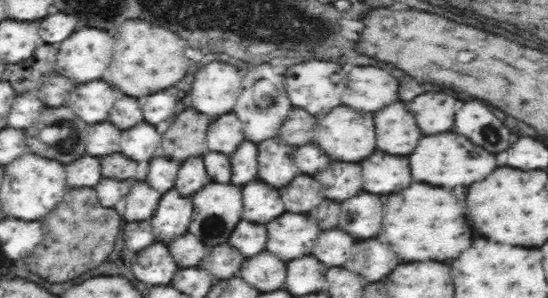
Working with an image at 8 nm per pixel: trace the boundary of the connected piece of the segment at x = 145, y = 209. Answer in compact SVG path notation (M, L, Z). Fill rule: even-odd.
M135 183L131 191L127 193L127 209L123 217L127 221L143 221L153 217L157 205L159 205L161 195L151 189L147 183Z

